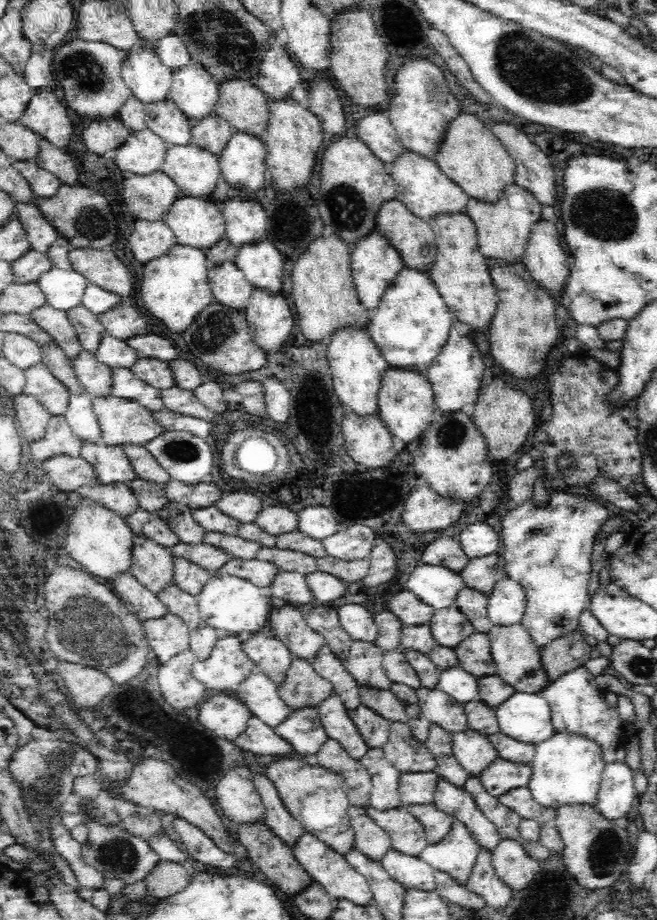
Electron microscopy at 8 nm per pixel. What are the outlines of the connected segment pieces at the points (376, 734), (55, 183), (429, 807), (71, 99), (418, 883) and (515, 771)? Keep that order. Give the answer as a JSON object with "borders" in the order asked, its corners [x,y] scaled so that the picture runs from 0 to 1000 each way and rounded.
{"borders":[[[[553,765],[531,772],[530,776],[562,813],[581,813],[588,809],[594,796],[592,783]]],[[[18,174],[18,178],[20,183],[30,186],[33,191],[46,199],[53,215],[79,215],[96,200],[87,191],[73,187],[73,185],[64,184],[49,174]]],[[[658,873],[627,874],[621,876],[624,885],[630,886],[647,900],[651,917],[659,920],[670,915],[686,901],[686,895],[693,892],[691,886],[682,882],[667,880]]],[[[129,42],[110,43],[85,52],[82,80],[85,88],[91,89],[97,97],[100,115],[110,117],[125,130],[137,130],[155,125],[158,127],[178,125],[186,113],[202,104],[184,82],[186,67],[192,59],[167,50],[166,47],[135,46]]],[[[594,922],[581,930],[580,938],[594,954],[607,959],[616,966],[635,964],[636,967],[661,968],[662,943],[658,943],[639,929],[612,928]]],[[[758,823],[734,838],[731,849],[746,863],[761,865],[779,857],[802,854],[811,841],[805,830],[785,830]]]]}

